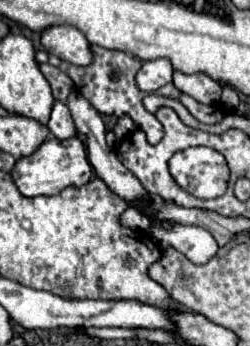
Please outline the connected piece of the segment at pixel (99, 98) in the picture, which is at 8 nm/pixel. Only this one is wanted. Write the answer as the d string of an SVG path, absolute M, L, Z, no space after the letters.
M91 46L95 52L95 64L89 64L87 68L79 68L75 64L67 64L61 62L61 70L75 80L75 84L81 84L81 96L85 96L97 112L101 114L113 114L113 116L131 116L131 120L147 134L147 140L151 144L157 144L163 138L163 126L159 124L159 120L149 114L143 106L143 98L145 92L141 92L135 84L135 72L141 68L141 62L127 54L127 52L117 52L117 50L107 50L101 46Z

